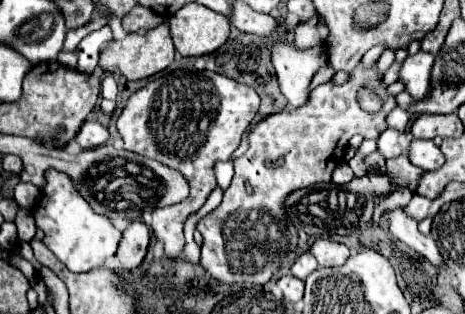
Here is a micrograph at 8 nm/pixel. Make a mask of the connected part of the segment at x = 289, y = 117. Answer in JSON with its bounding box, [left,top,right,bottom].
[197,63,395,285]

